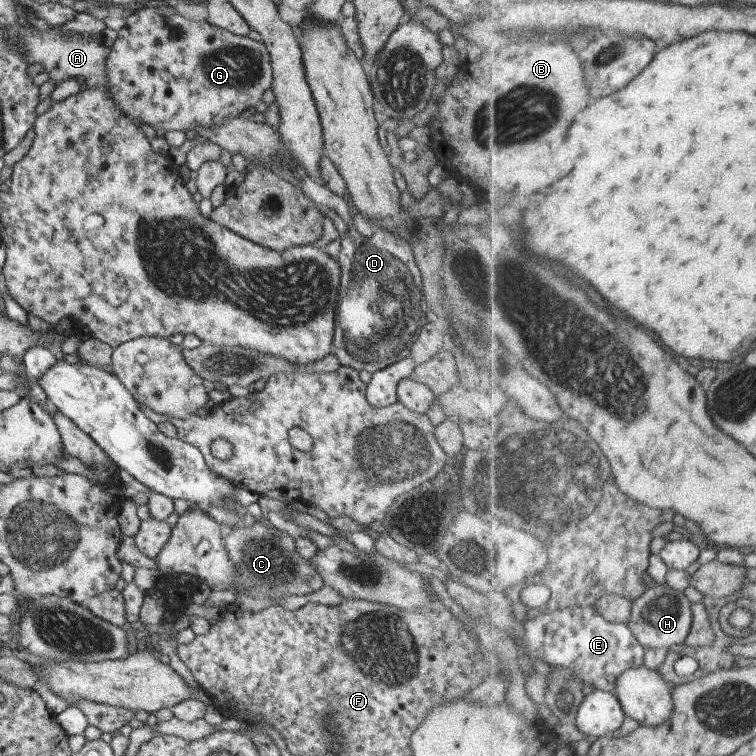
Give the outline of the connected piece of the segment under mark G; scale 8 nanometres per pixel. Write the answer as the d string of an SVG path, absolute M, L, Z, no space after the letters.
M169 5L149 6L141 8L129 15L125 20L124 26L118 30L118 37L109 46L109 50L104 60L104 73L106 76L106 90L108 97L113 101L113 104L118 108L120 113L123 113L137 128L140 124L152 126L158 134L164 134L167 130L191 130L195 128L218 127L223 125L228 119L237 117L247 108L255 106L263 92L270 87L272 82L272 68L270 58L268 57L267 49L263 43L249 39L247 36L239 36L232 32L217 28L207 21L190 21L180 16L173 7Z

